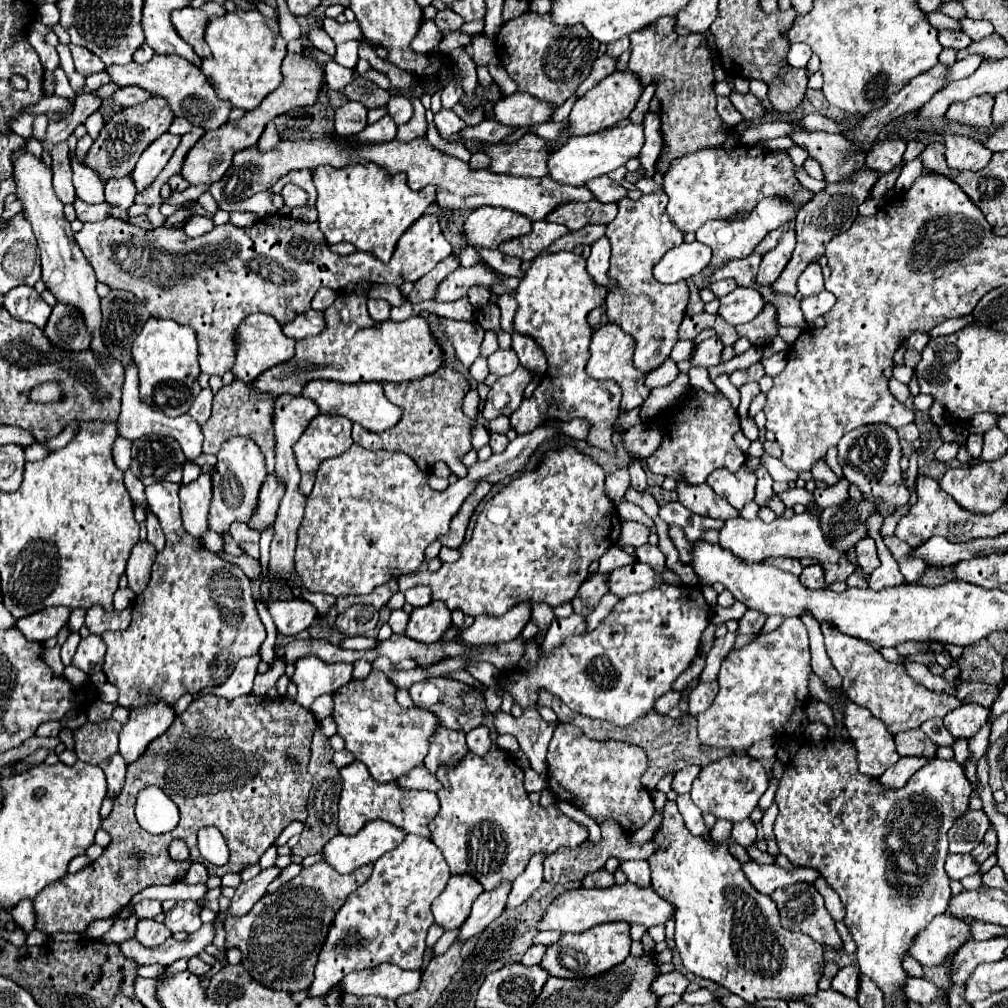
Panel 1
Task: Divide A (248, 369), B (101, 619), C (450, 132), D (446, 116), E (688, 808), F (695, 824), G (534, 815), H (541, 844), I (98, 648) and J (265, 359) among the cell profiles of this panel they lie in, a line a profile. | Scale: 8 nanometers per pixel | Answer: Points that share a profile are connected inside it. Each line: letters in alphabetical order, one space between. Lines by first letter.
A J
B
C D
E F
G H
I

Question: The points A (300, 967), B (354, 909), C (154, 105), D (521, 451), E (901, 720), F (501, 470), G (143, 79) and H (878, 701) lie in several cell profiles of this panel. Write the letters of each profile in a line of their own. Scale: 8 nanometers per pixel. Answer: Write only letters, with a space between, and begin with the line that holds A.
A
B
C
D F
E H
G

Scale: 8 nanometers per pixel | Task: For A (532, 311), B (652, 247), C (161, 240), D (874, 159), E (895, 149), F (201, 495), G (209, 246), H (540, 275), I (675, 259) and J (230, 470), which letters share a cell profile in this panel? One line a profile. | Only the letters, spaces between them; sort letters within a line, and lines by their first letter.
A H
B
C G
D E
F
I
J

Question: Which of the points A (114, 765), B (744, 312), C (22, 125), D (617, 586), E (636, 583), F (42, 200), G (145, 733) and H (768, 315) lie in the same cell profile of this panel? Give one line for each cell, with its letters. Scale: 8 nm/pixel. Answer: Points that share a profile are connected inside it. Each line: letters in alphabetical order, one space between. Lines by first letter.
A
B
C
D E
F
G
H

